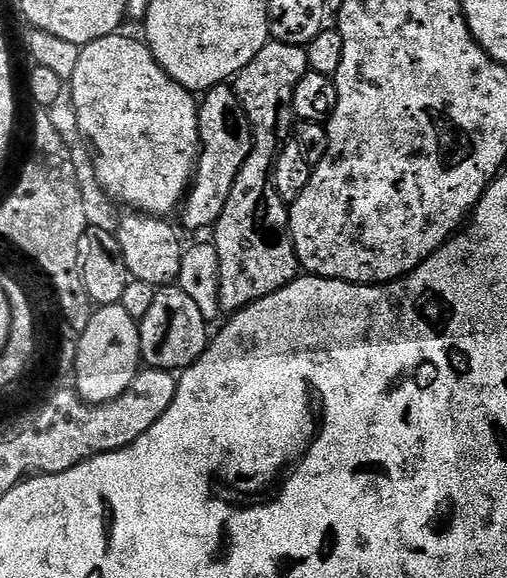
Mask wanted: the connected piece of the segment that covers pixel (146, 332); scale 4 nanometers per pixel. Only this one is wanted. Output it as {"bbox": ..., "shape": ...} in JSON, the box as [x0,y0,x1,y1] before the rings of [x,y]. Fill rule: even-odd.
{"bbox":[139,284,208,370],"shape":[[[178,284],[156,289],[153,305],[139,322],[142,361],[153,370],[186,370],[207,350],[207,322],[208,315],[203,314],[201,308],[197,308],[197,303]]]}

